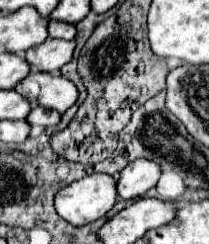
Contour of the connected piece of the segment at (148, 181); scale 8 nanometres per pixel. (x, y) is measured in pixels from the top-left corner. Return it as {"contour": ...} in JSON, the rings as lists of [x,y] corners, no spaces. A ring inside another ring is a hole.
{"contour":[[[135,159],[129,163],[119,179],[117,179],[117,193],[121,199],[135,199],[145,195],[151,187],[157,185],[161,177],[161,167],[149,159]]]}

